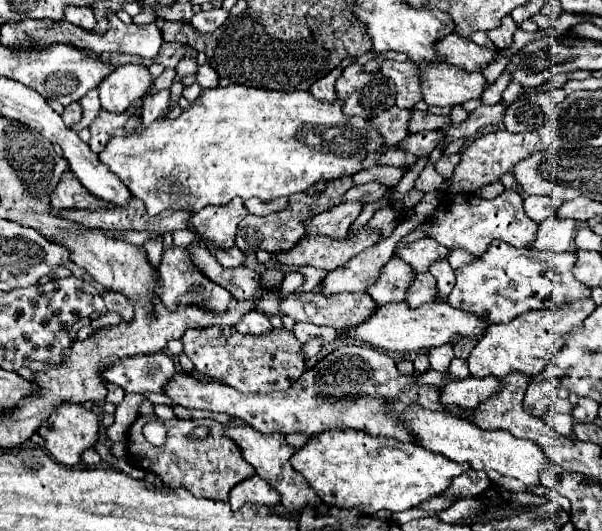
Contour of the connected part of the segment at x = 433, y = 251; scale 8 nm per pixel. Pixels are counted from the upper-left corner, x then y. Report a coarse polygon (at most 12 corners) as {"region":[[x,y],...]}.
{"region":[[433,238],[395,248],[413,270],[427,272],[449,250]]}

